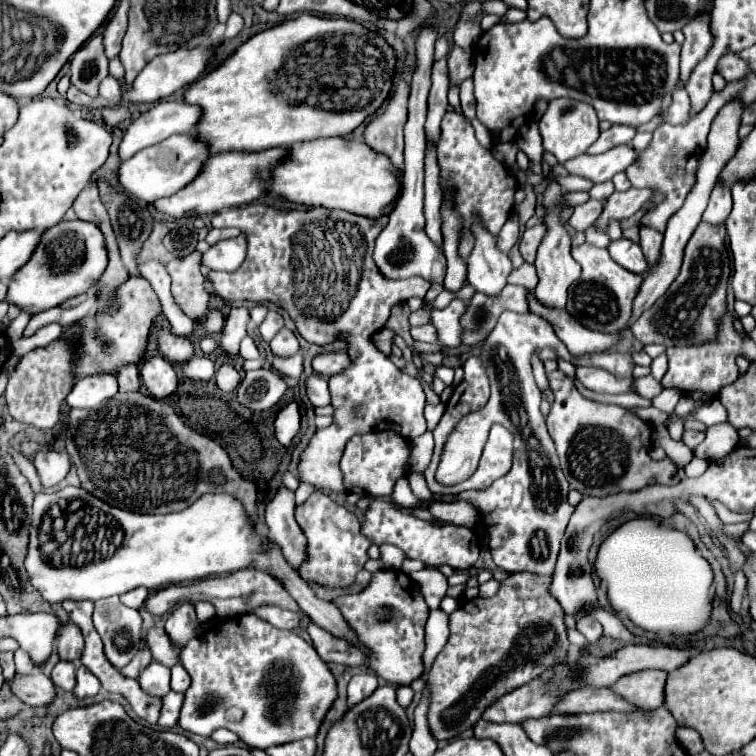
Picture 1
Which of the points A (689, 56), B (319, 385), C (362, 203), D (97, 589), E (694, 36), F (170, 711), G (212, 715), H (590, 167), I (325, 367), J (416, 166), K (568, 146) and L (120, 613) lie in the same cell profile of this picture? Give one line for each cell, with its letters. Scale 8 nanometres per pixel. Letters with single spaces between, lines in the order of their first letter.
A E
B
C
D
F
G
H
I
J
K
L

